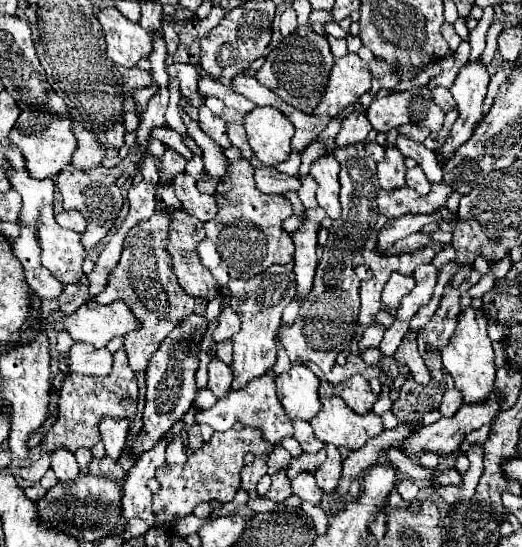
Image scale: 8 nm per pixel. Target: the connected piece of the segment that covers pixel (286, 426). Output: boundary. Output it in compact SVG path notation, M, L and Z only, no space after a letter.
M270 369L268 373L252 379L244 389L228 389L228 393L216 401L212 409L200 411L196 415L196 423L208 423L214 431L228 431L234 421L242 421L246 427L260 427L264 431L264 439L268 439L272 445L280 443L284 437L290 437L294 433L292 421L284 413L284 407L280 405L276 397L276 385L274 385L276 373Z

